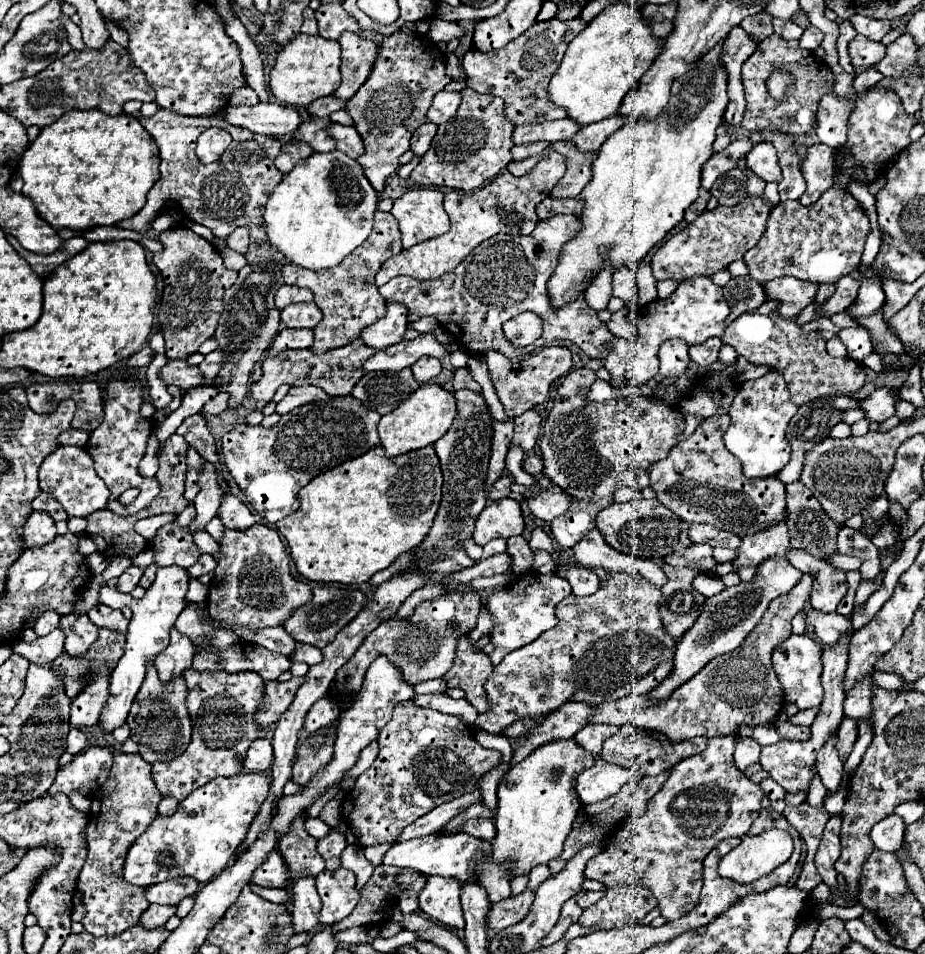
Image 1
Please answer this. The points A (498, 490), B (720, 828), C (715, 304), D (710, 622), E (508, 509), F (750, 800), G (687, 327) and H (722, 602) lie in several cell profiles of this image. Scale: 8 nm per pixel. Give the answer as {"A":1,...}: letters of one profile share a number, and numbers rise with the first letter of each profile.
{"A":1,"B":2,"C":3,"D":4,"E":5,"F":2,"G":3,"H":4}

